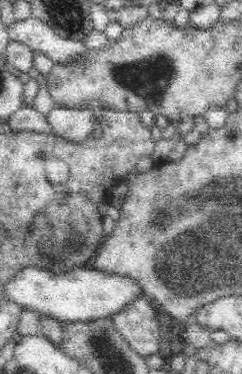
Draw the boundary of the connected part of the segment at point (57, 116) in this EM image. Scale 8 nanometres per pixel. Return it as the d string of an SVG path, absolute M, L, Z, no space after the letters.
M55 105L44 116L48 131L46 134L64 140L70 143L82 141L92 129L95 129L96 123L92 122L92 116L88 110L82 108L68 108Z

